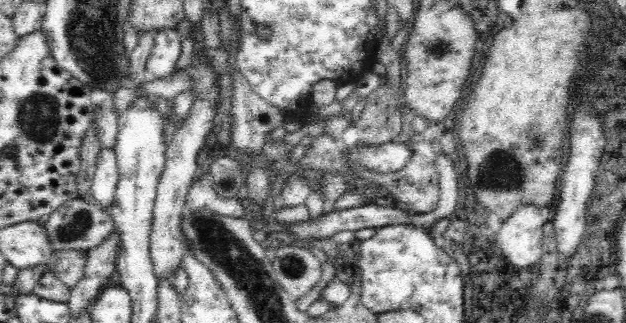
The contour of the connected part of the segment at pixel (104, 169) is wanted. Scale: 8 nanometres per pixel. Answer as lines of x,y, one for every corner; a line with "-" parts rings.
100,146
96,156
95,173
91,184
91,201
107,210
112,204
114,192
120,178
117,158
113,148

